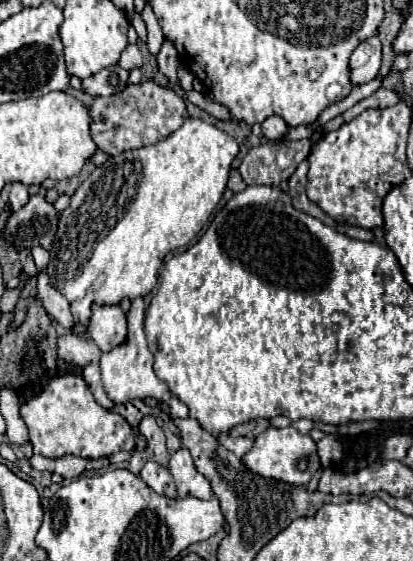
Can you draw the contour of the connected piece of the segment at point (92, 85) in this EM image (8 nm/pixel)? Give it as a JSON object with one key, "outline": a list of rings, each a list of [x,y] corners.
{"outline":[[[119,64],[111,68],[103,68],[101,72],[81,80],[83,92],[89,96],[111,96],[115,92],[121,92],[127,86],[127,76],[129,72],[123,70]]]}

